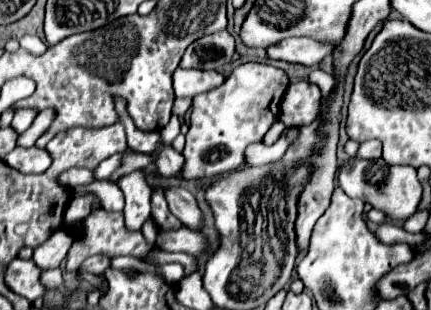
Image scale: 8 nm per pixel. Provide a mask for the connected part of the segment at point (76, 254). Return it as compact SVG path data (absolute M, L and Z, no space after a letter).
M99 203L93 205L91 213L81 219L81 221L75 221L69 225L75 233L75 241L67 253L67 271L71 273L77 273L77 269L81 267L81 263L91 257L91 255L97 255L97 253L105 253L109 257L117 257L117 255L133 255L137 259L145 257L147 251L151 251L151 245L147 245L143 241L143 235L141 231L127 231L127 225L125 225L125 219L123 219L123 213L121 211L105 211Z

